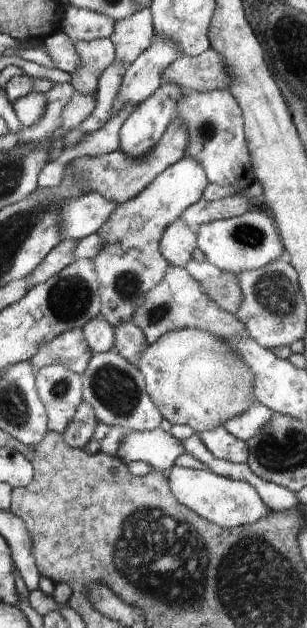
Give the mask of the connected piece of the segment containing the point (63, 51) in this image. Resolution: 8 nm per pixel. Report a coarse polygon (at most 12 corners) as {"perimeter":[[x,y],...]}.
{"perimeter":[[62,31],[41,44],[57,69],[81,67],[72,39]]}

